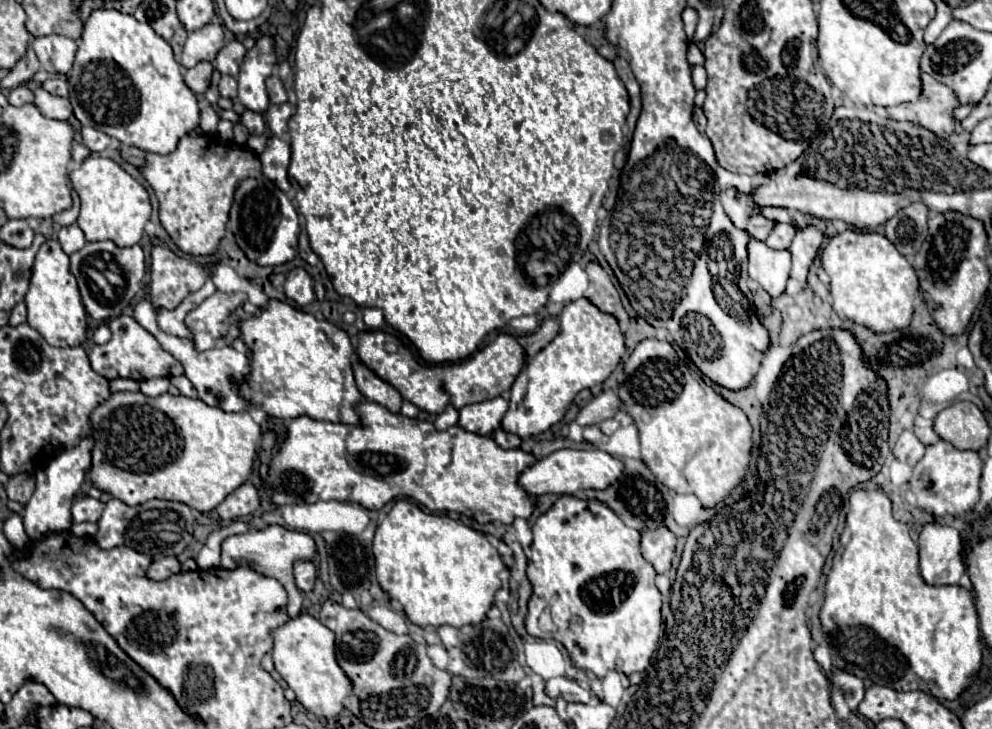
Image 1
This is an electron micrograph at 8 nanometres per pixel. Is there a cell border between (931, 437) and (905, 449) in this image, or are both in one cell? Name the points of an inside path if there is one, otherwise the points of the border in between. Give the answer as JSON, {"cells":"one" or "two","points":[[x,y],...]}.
{"cells":"two","points":[[913,430],[913,432],[916,434],[916,437],[918,437],[918,439],[925,446]]}

